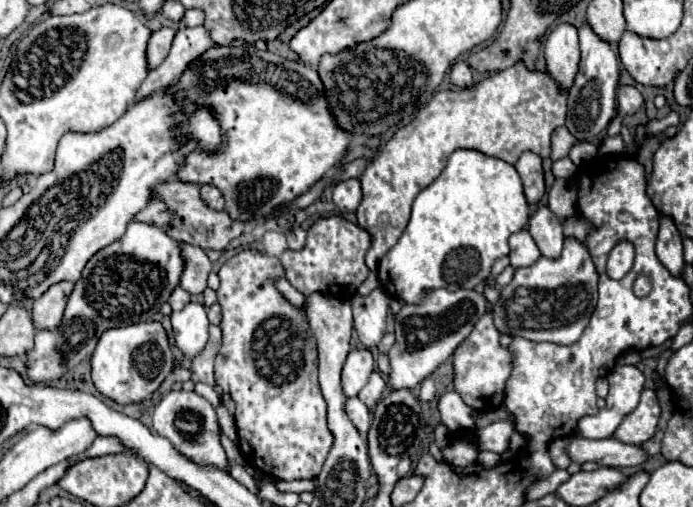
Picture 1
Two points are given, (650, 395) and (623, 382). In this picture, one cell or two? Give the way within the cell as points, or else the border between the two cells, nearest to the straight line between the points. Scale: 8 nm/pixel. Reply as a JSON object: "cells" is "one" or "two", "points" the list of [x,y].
{"cells":"two","points":[[613,437],[614,432],[620,427],[622,420],[636,409],[641,393],[645,389]]}

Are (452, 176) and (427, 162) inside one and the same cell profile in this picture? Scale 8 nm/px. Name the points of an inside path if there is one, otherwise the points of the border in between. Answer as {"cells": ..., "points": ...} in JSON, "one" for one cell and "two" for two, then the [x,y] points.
{"cells":"two","points":[[411,216],[411,207],[416,196],[442,174],[448,158],[456,150],[477,150],[486,156],[499,158],[505,162]]}

